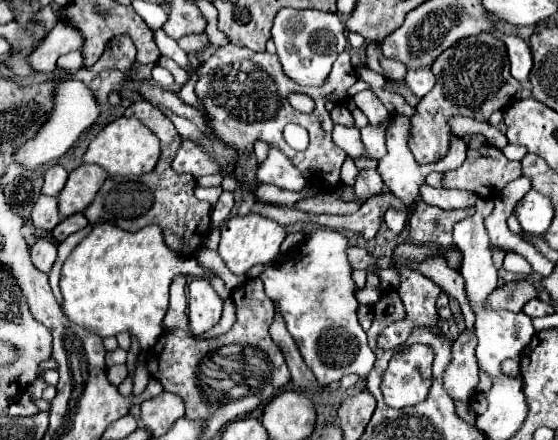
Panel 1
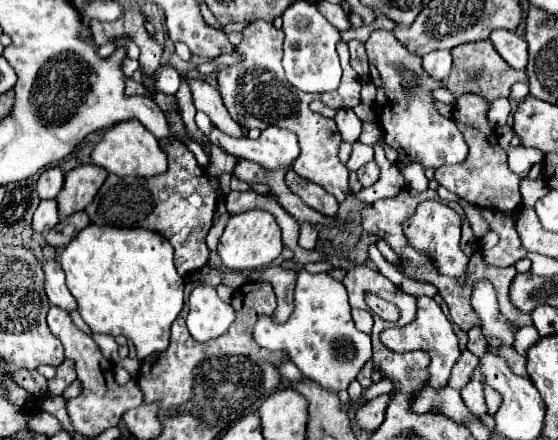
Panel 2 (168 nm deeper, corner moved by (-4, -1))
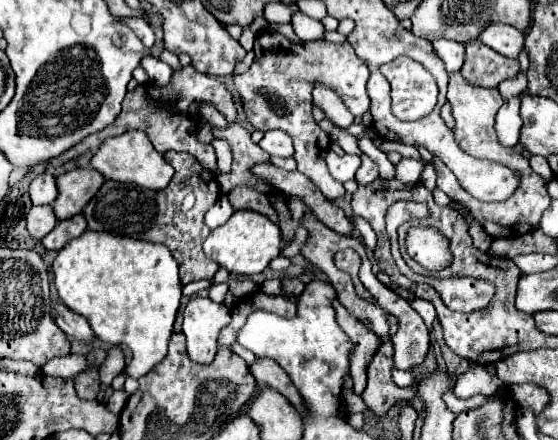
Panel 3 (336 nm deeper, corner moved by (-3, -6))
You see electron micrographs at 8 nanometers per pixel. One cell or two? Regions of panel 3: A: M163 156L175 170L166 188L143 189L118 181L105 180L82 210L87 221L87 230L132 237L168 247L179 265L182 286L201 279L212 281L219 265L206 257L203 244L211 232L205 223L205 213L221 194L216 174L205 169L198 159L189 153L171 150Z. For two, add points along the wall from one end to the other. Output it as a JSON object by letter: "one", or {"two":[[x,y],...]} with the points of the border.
{"A":"one"}

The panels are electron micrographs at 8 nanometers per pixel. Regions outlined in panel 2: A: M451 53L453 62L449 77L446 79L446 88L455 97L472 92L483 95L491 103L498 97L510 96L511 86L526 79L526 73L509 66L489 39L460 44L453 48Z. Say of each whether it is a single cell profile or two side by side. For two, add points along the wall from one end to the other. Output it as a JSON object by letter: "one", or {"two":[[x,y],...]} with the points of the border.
{"A":"one"}

